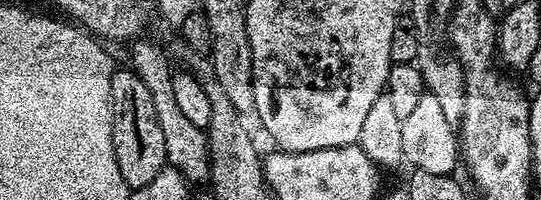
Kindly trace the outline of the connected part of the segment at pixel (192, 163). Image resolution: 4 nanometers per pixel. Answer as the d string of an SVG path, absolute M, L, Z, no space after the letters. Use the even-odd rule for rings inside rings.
M136 39L131 42L132 62L130 62L130 68L138 75L138 79L142 79L146 91L150 91L150 100L154 103L154 115L158 119L158 127L162 127L164 155L167 164L171 168L177 169L190 183L207 182L210 170L208 168L208 139L205 130L194 127L194 123L190 123L190 119L186 119L186 115L182 115L182 111L178 111L178 103L174 103L172 98L174 66L168 62L163 51L154 42L144 40Z

